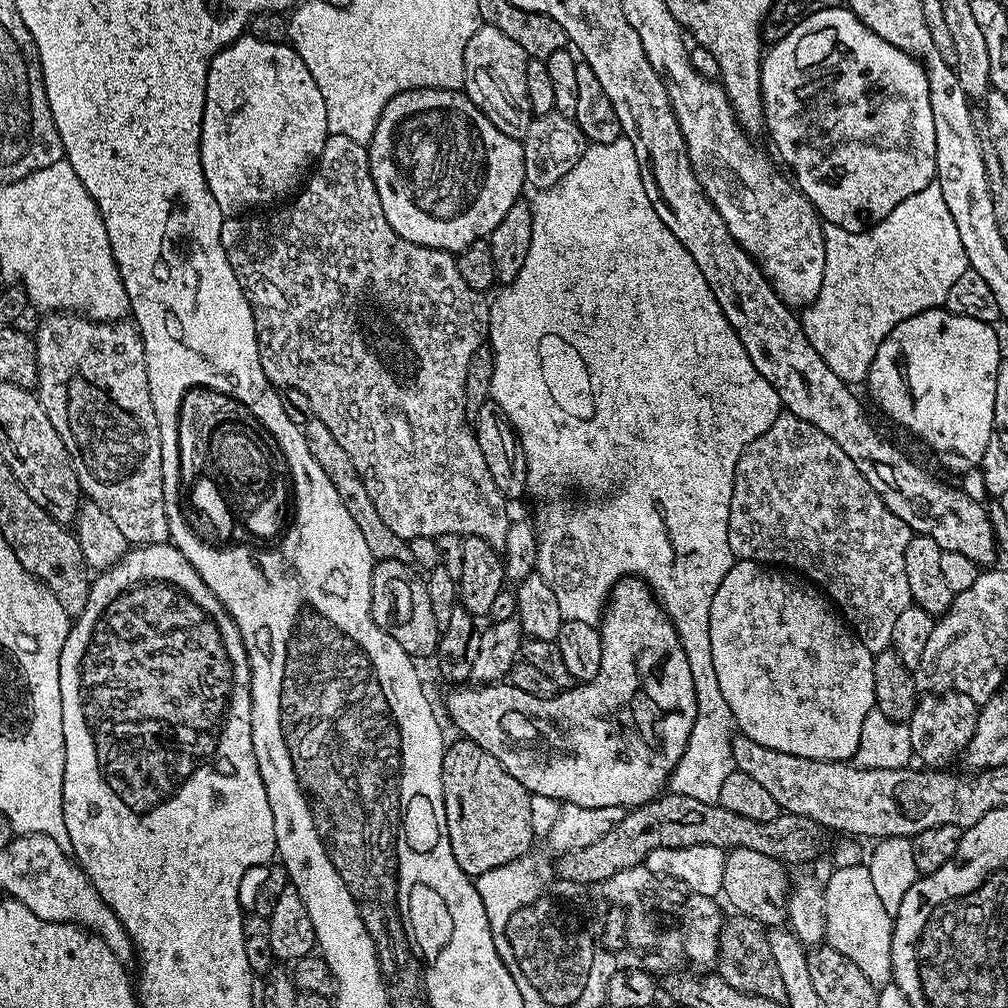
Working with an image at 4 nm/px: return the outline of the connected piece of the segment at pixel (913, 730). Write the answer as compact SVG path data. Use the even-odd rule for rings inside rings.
M961 692L921 695L906 723L913 753L924 763L921 765L932 770L940 770L948 766L955 756L957 759L967 748L970 738L974 738L979 713L980 708L974 702L974 698L966 698L966 694Z

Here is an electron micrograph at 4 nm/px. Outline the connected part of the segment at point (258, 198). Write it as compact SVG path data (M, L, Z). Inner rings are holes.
M245 34L238 37L234 43L227 44L210 62L210 70L206 78L206 102L202 114L200 161L202 170L206 174L206 186L210 186L210 194L214 194L214 202L218 202L218 206L226 218L240 218L253 210L260 210L263 204L272 204L275 200L282 199L283 196L291 197L305 183L306 177L319 160L329 135L326 122L326 102L322 102L322 90L318 90L318 82L314 82L314 74L310 74L310 70L306 70L306 62L302 62L299 54L292 49L291 43L262 42L250 34Z

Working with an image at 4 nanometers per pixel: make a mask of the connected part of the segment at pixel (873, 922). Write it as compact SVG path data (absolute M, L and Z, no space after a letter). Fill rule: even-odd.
M867 863L833 867L828 881L823 881L826 902L826 944L846 954L877 990L892 983L892 922L894 916L886 912L873 887Z

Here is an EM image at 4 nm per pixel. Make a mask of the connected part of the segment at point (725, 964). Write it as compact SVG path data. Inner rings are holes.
M739 914L725 919L720 930L720 945L716 951L715 967L718 975L734 990L745 992L758 998L766 998L783 1005L786 1001L786 989L782 978L777 976L774 955L770 952L770 942L765 925Z

